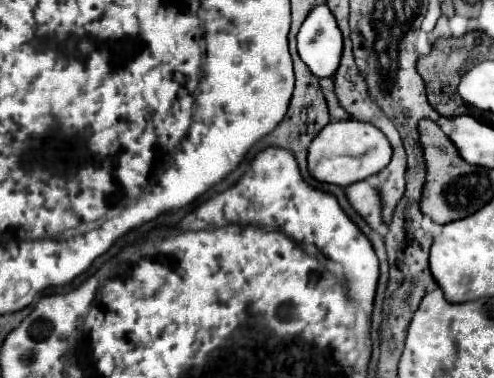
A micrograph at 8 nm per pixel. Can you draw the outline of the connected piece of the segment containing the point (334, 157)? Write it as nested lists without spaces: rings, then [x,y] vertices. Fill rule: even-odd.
[[[352,118],[336,120],[326,124],[326,128],[322,128],[322,132],[312,140],[308,148],[308,170],[318,182],[350,186],[352,182],[360,182],[386,168],[390,156],[390,142],[374,124],[366,124]]]

